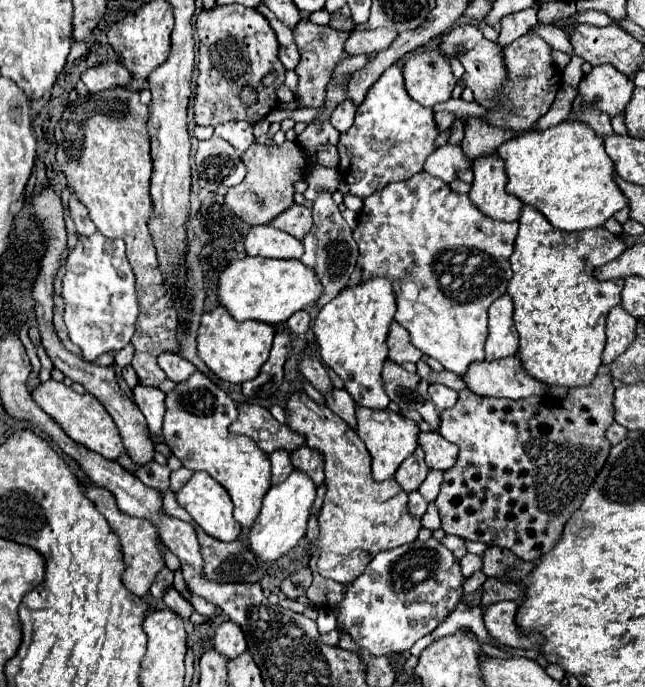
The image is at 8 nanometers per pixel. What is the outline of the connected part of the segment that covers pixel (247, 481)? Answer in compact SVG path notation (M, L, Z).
M196 370L186 382L180 382L174 390L166 392L162 432L166 432L166 444L172 454L180 458L182 452L184 468L194 472L204 470L228 490L234 502L234 518L242 524L242 528L250 528L260 512L262 498L270 488L270 460L246 436L232 436L228 432L228 426L237 417L238 407L230 396L208 376Z

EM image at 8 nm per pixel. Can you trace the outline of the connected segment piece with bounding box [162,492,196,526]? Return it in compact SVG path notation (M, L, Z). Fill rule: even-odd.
M166 492L166 496L162 498L162 508L164 508L164 512L166 512L168 516L180 518L180 520L190 522L192 526L196 526L196 522L192 522L192 518L188 516L188 512L184 512L184 508L180 508L180 506L178 506L178 502L176 502L176 498L174 498L174 494L172 494L172 492Z

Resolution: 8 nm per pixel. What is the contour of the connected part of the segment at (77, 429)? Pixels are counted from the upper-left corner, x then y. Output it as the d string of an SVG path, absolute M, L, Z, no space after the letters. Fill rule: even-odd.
M48 380L40 386L36 386L30 392L30 396L52 420L56 420L56 424L60 424L60 428L74 442L102 454L104 458L110 458L110 460L116 460L120 454L126 452L124 446L122 446L122 438L120 438L120 432L118 432L114 420L110 418L110 414L104 410L104 406L100 406L100 402L92 394L78 394L72 388L64 386L62 382Z

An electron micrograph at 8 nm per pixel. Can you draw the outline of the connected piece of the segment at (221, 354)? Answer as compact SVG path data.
M216 306L214 310L202 316L198 338L196 338L198 356L220 380L230 382L230 384L242 384L246 380L252 380L260 372L264 360L268 360L272 340L274 340L272 326L260 324L256 320L236 322L232 320L232 316L228 316L228 312L224 312L222 306Z

